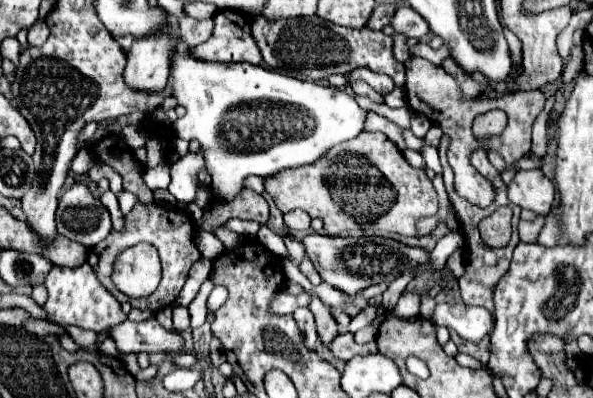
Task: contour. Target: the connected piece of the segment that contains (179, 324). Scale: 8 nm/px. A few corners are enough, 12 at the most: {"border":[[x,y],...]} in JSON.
{"border":[[187,307],[173,309],[173,327],[181,333],[189,329]]}

